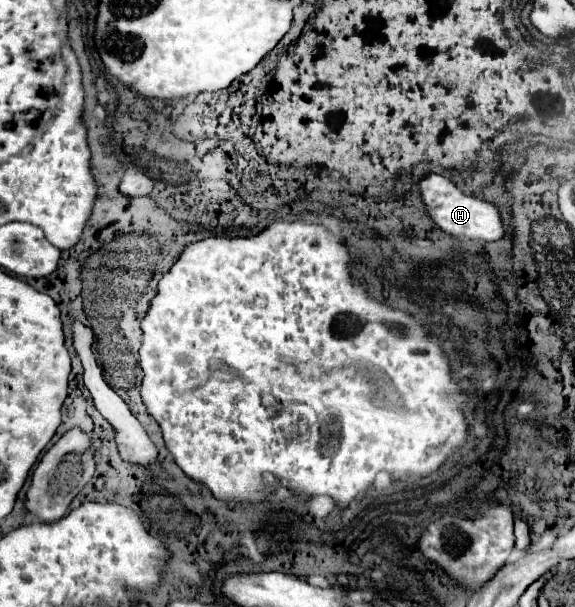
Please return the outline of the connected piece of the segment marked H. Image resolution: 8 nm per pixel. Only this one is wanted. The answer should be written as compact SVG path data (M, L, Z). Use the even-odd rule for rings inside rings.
M426 174L418 182L418 192L420 200L424 204L426 216L448 236L458 238L458 240L498 240L504 234L504 224L500 220L500 212L496 210L494 204L484 202L480 198L474 198L472 194L460 192L448 178L440 174Z

